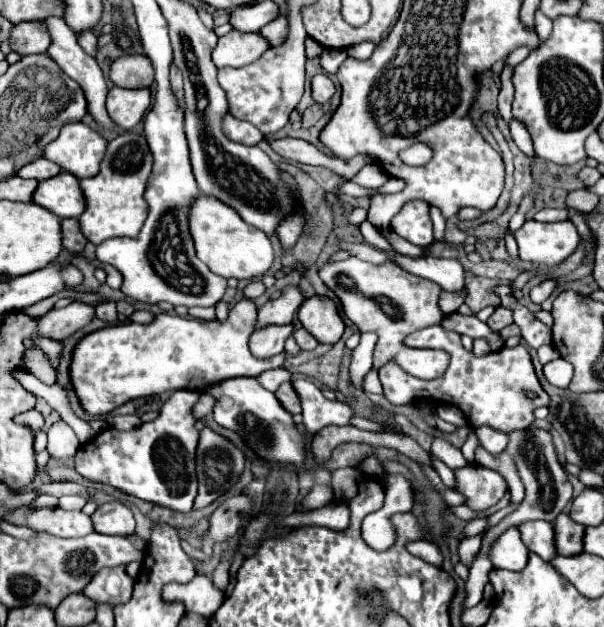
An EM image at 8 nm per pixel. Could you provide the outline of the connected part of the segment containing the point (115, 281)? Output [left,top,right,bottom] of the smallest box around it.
[94,260,122,290]

